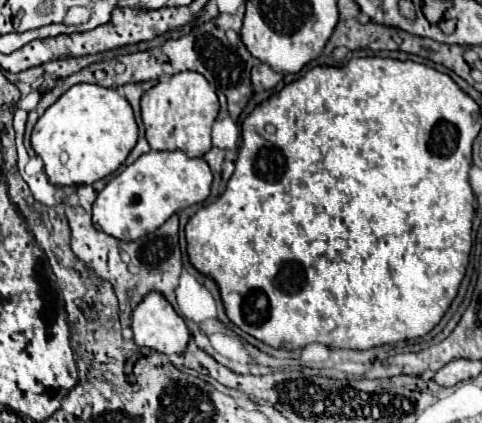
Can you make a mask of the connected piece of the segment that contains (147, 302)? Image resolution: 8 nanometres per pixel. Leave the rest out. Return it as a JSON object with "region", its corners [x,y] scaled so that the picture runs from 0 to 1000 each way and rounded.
{"region":[[[328,688],[307,693],[274,740],[278,806],[344,839],[378,835],[394,806],[382,754],[361,735],[344,702]]]}

